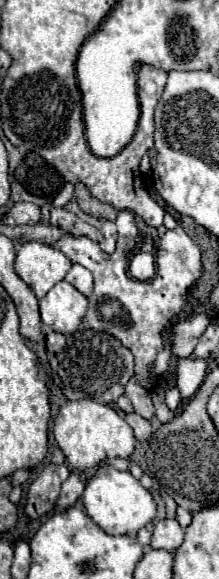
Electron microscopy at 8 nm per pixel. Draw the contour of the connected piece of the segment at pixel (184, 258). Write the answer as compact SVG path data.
M128 210L118 213L114 221L118 231L116 252L106 254L98 248L98 242L94 242L88 236L62 236L52 248L64 252L72 262L88 268L94 274L94 292L88 296L88 312L82 320L82 324L92 330L102 330L112 336L116 336L126 348L132 350L136 360L136 376L138 382L146 384L146 370L150 362L156 358L156 354L164 348L162 332L170 324L170 320L180 312L184 306L184 298L188 288L200 278L200 250L192 242L192 238L178 226L174 230L166 230L166 234L160 236L160 242L156 248L157 276L152 280L140 282L128 276L128 258L126 252L136 248L140 242L140 234L136 228L135 215Z

